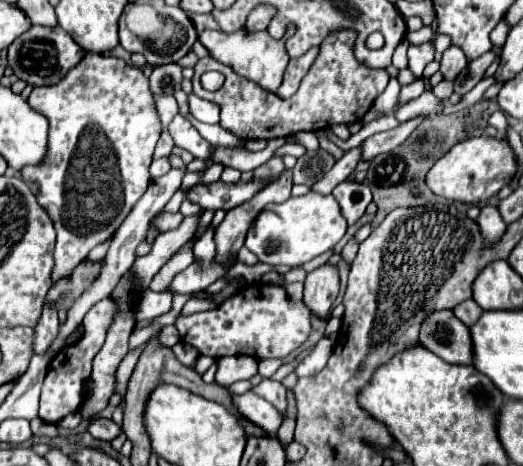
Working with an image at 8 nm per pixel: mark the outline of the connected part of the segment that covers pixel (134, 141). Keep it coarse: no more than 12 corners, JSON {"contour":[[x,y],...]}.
{"contour":[[87,52],[33,88],[57,230],[51,280],[111,240],[151,182],[149,80]]}

